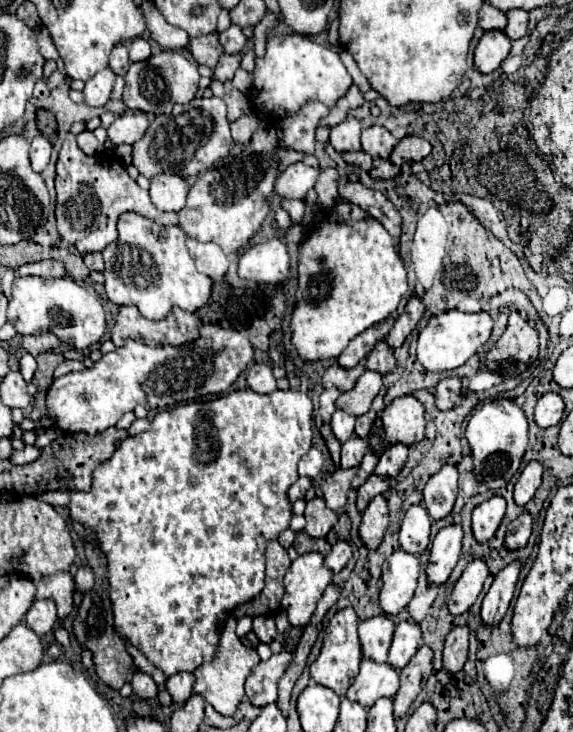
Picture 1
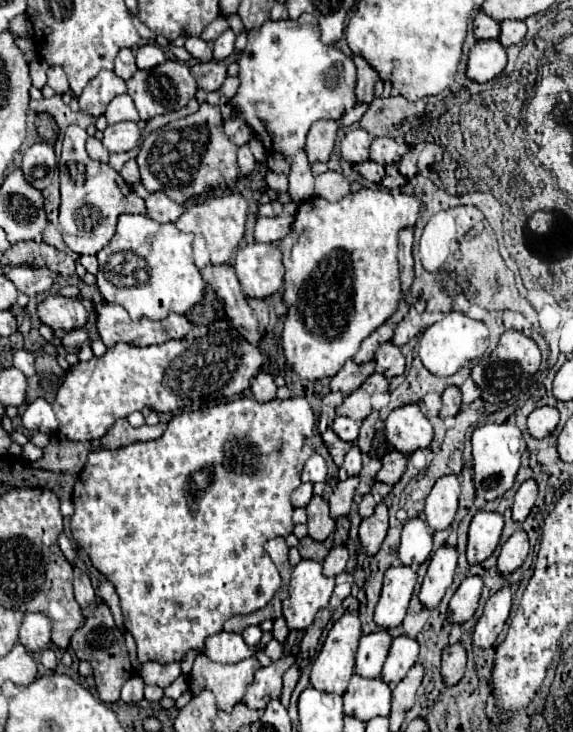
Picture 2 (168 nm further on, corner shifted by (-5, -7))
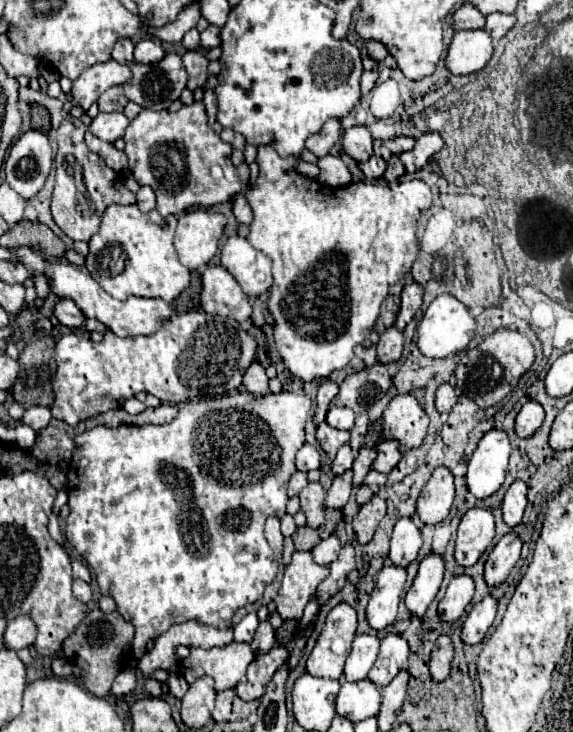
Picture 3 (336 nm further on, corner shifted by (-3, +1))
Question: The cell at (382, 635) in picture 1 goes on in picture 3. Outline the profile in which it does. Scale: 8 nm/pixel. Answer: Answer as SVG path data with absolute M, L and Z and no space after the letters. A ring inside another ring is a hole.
M356 635L352 643L352 653L346 659L342 677L350 683L364 679L378 657L378 645L380 641L374 635Z

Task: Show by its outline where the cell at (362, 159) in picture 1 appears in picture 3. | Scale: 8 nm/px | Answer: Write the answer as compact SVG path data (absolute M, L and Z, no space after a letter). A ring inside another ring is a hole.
M370 157L368 161L360 163L360 169L364 171L364 175L368 179L380 179L384 175L384 171L386 171L386 161L380 159L380 157Z

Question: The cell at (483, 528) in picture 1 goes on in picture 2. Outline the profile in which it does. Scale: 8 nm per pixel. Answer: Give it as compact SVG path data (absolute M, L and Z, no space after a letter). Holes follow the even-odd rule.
M478 511L470 523L468 533L468 563L482 563L498 547L500 533L504 529L504 517L500 513Z

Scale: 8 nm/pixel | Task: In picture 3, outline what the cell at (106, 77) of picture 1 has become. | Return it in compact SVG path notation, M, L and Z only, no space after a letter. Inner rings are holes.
M110 59L108 63L98 63L96 67L90 67L88 71L84 71L72 87L72 105L82 107L84 111L88 111L88 107L92 103L96 103L96 99L110 87L114 85L122 85L132 77L130 73L130 65L122 65L116 63L114 59Z

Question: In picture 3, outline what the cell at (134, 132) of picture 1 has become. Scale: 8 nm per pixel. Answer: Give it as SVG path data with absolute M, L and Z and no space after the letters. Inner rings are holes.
M98 113L92 119L88 131L102 141L114 143L124 135L126 127L128 127L128 119L124 113Z

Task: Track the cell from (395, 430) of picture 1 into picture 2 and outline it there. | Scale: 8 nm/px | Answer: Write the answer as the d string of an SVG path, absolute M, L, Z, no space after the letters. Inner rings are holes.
M404 405L394 409L386 419L386 439L404 455L426 449L432 443L432 425L418 405Z

